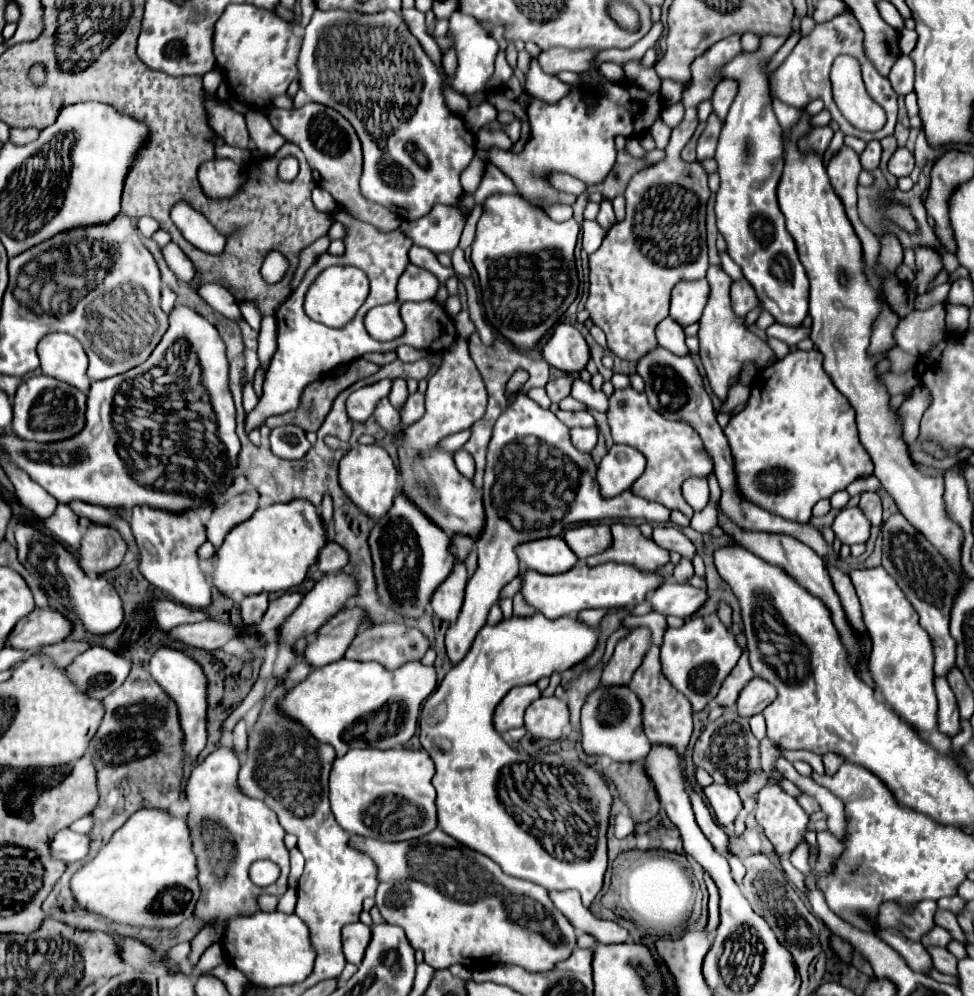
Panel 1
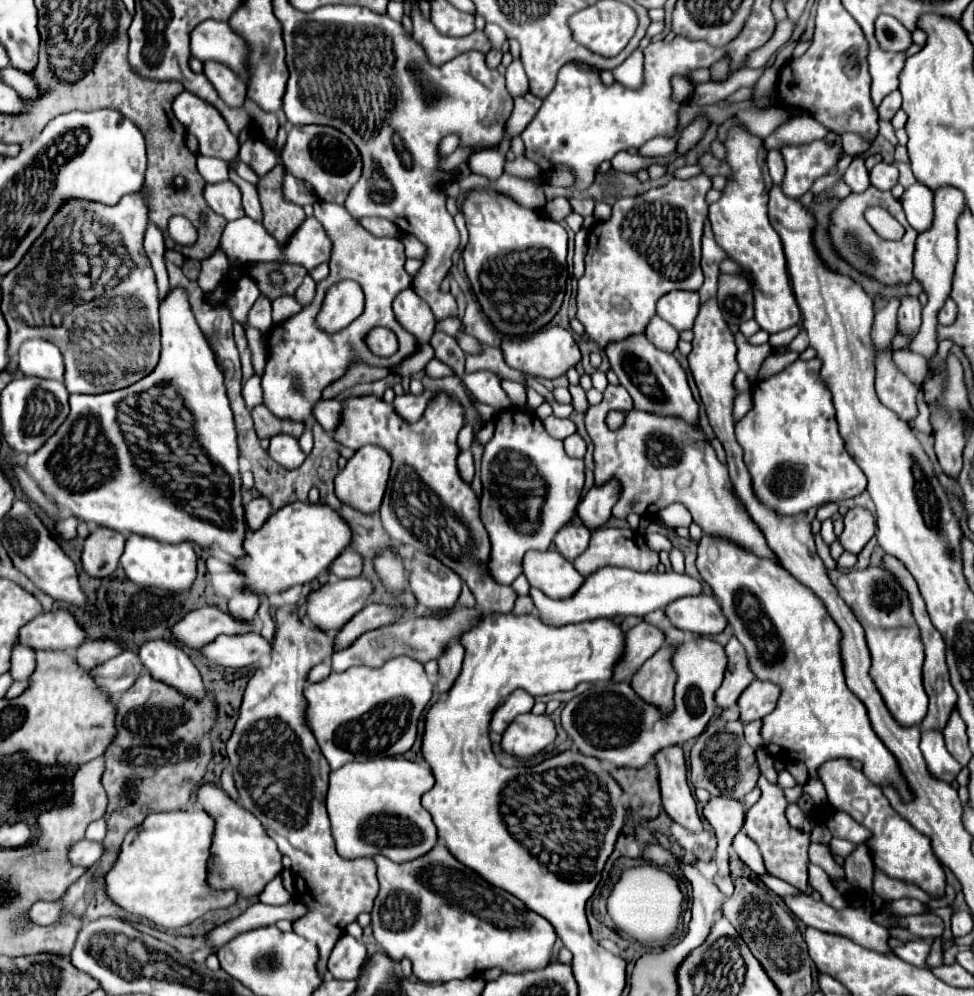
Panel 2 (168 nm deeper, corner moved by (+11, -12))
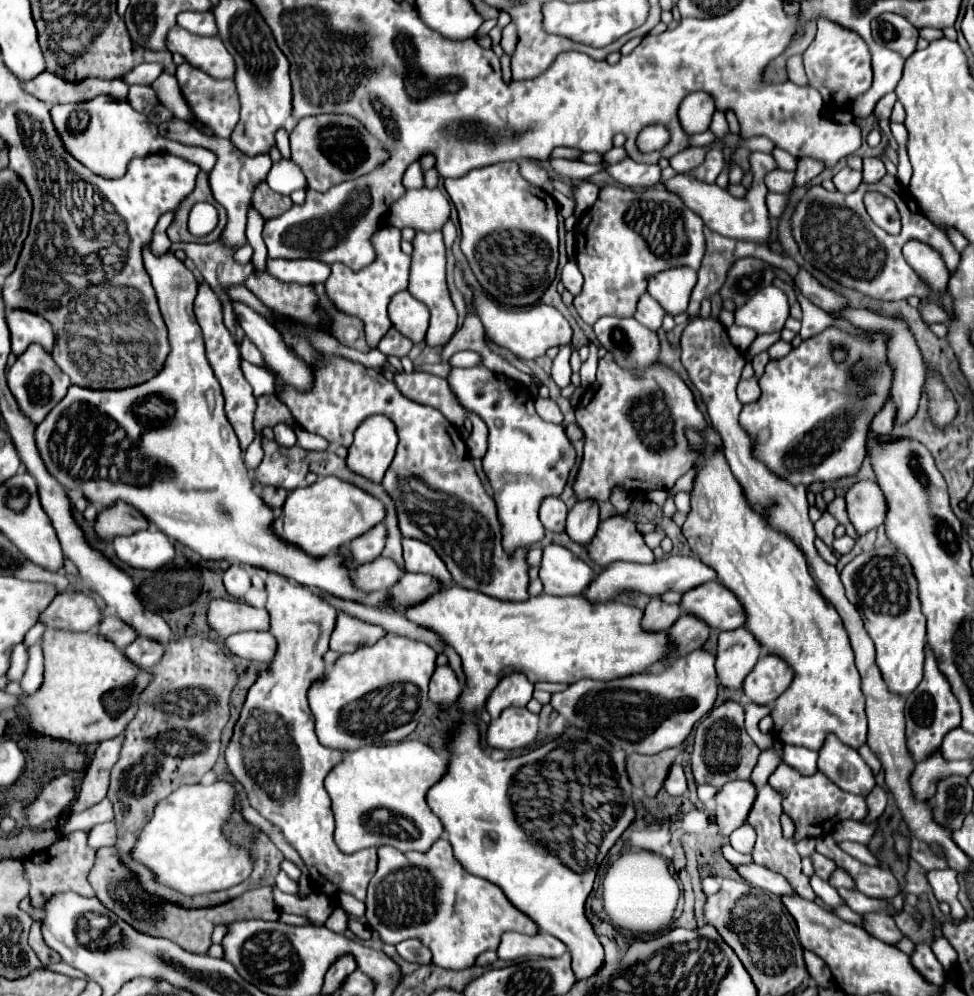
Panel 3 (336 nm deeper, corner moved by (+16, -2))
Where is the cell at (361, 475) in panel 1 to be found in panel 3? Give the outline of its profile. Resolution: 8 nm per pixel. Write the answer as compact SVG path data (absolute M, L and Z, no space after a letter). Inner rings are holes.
M380 414L370 416L354 432L354 442L346 456L348 468L354 474L372 478L372 482L382 482L382 476L394 458L396 444L398 436L394 424Z

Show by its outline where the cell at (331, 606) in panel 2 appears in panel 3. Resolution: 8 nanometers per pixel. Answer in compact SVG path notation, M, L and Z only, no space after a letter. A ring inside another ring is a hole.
M376 558L368 564L360 564L352 572L354 586L364 592L388 590L390 586L394 586L394 582L400 580L400 576L402 576L400 568L396 566L396 562L388 558Z

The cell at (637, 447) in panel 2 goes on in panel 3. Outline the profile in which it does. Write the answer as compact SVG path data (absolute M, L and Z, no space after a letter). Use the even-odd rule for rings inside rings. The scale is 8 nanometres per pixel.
M610 354L600 358L596 380L584 390L580 404L576 408L576 422L584 430L586 440L584 440L584 458L574 482L574 492L578 500L592 498L598 502L606 502L616 486L636 494L646 494L648 490L664 488L664 484L672 486L680 478L680 474L686 474L702 456L698 450L690 446L686 430L690 428L698 434L704 434L704 430L708 428L704 416L694 404L690 388L674 374L672 368L668 368L666 364L656 364L648 368L644 378L638 380L628 370L620 368Z

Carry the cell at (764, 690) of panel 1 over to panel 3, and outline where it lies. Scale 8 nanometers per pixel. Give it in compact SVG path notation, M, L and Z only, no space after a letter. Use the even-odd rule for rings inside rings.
M766 654L758 660L754 670L744 680L744 694L754 704L772 704L792 682L790 666L772 654Z

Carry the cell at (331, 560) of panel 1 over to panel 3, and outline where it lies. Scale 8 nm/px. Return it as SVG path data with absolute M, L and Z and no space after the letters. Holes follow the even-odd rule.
M376 524L372 530L364 532L358 538L354 538L350 542L350 546L348 546L352 562L364 564L364 562L376 560L380 556L382 548L384 548L384 540L386 540L386 528L384 528L384 524Z

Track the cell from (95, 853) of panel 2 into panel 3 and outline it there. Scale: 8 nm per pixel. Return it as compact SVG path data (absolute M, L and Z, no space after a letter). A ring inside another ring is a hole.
M112 822L98 824L94 830L88 832L88 846L98 850L104 846L114 846L116 842L116 826Z

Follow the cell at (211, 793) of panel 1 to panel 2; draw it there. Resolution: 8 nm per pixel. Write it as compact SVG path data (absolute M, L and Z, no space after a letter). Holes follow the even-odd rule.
M203 784L197 792L197 802L213 816L215 836L209 860L209 886L213 888L237 888L241 896L255 896L263 892L265 884L281 872L281 854L275 842L267 836L261 822L247 812L241 804L233 802L219 786Z

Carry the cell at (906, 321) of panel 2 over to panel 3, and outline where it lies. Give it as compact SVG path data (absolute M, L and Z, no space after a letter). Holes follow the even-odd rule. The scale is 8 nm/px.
M848 308L844 314L836 316L842 320L848 320L850 324L870 330L874 334L888 334L886 346L888 346L888 362L892 366L892 400L896 402L898 408L898 416L896 416L896 424L902 424L906 420L910 420L918 408L920 396L922 396L922 386L924 386L924 360L920 358L920 348L916 348L916 338L908 326L908 322L902 316L884 316L884 314L876 314L872 310L860 308Z

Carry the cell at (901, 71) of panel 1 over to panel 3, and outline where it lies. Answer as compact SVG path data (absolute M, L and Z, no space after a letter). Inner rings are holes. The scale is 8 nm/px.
M890 92L890 94L882 96L882 98L878 100L876 108L874 108L874 116L876 116L878 120L888 120L888 118L890 118L890 112L892 112L894 102L896 102L896 94L894 94L894 92Z

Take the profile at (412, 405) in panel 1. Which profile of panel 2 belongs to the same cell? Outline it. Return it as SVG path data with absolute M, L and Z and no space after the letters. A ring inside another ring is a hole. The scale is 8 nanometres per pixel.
M423 390L423 394L419 394L419 396L413 396L409 392L403 396L397 396L393 404L395 404L397 412L401 412L401 416L405 416L405 420L419 420L423 416L427 404L435 396L437 396L437 392L433 392L433 390Z

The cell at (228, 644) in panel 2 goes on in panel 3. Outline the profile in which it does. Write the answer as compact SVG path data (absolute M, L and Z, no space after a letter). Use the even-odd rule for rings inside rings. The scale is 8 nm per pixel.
M240 632L224 640L224 646L240 658L268 664L274 658L276 638L270 632Z

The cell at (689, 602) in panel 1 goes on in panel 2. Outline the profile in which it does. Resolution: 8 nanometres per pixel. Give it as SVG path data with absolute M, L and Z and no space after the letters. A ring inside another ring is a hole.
M687 596L679 598L665 608L667 618L679 630L699 636L713 636L727 628L727 618L715 596Z

